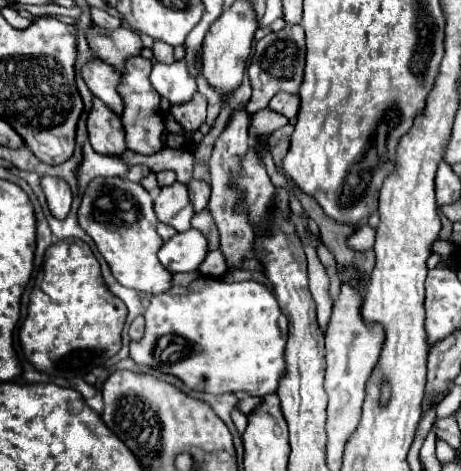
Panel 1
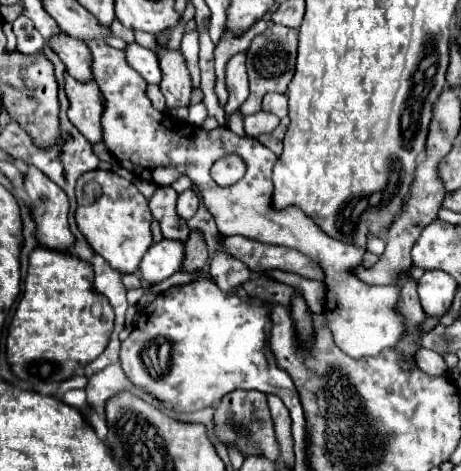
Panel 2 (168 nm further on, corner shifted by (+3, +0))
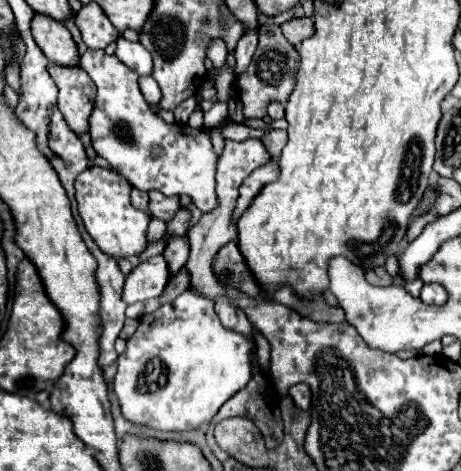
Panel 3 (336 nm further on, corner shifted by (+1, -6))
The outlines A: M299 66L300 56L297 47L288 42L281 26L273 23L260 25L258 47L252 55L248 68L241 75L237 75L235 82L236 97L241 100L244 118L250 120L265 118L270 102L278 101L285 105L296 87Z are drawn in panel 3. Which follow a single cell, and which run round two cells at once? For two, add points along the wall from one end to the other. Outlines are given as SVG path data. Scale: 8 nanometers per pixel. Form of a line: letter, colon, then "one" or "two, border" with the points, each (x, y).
A: one

